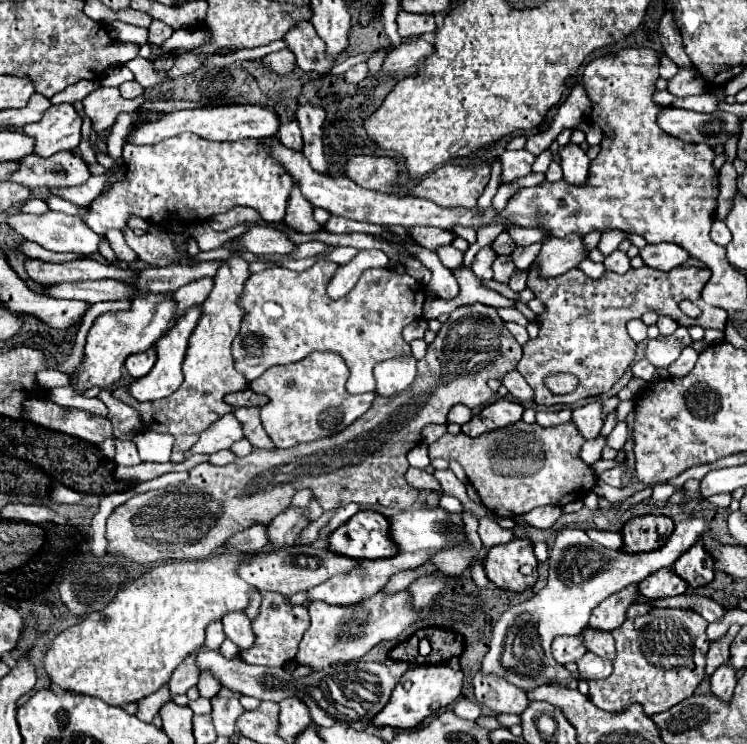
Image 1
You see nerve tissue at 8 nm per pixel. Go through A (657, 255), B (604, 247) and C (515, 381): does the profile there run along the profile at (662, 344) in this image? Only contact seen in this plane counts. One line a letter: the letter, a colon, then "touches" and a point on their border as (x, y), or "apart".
A: apart
B: apart
C: apart

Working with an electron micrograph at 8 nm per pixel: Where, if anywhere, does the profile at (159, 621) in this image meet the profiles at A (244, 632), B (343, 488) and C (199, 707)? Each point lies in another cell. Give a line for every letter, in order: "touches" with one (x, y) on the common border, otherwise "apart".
A: touches (231, 611)
B: touches (188, 560)
C: apart

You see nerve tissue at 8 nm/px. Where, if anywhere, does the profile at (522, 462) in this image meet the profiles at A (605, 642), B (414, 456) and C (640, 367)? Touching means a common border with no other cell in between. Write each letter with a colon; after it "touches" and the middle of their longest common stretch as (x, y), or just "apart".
A: apart
B: touches (428, 454)
C: apart

